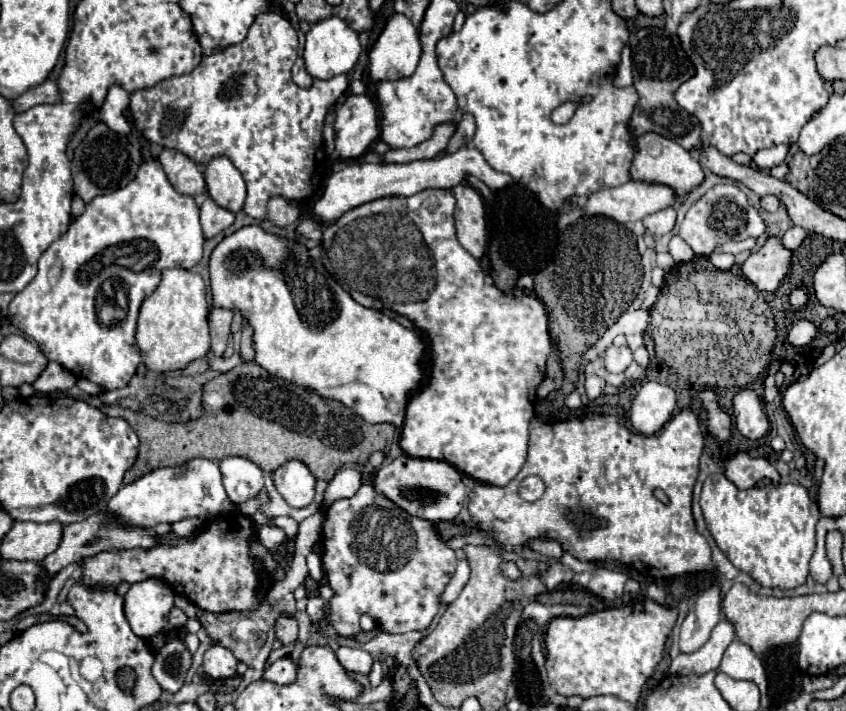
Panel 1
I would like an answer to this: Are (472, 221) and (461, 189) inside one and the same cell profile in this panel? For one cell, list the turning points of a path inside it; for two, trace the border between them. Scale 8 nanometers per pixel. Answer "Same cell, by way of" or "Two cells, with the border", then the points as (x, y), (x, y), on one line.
Same cell, by way of (462, 199)

